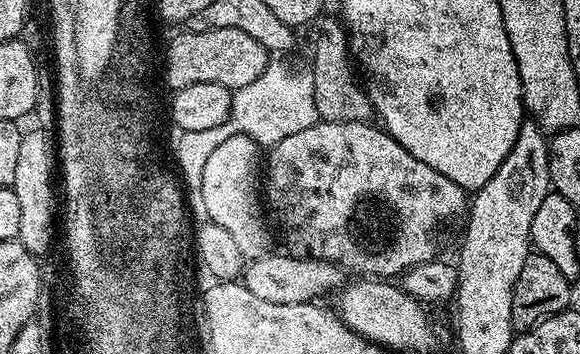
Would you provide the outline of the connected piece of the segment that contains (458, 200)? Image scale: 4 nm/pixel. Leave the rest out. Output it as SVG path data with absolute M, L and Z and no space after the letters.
M316 120L315 124L305 127L305 131L297 131L293 135L285 135L276 145L270 146L268 155L265 157L265 205L268 210L275 212L275 217L279 220L279 225L283 228L283 237L287 240L286 248L292 254L301 257L320 257L322 261L331 261L334 265L341 266L344 271L351 269L355 275L366 275L371 279L395 279L406 269L411 269L415 265L420 265L426 261L436 260L435 253L435 232L439 229L442 221L447 221L450 217L455 217L459 212L464 212L468 204L468 194L453 179L445 179L441 171L433 171L429 163L421 163L401 147L382 128L365 121L325 121Z

